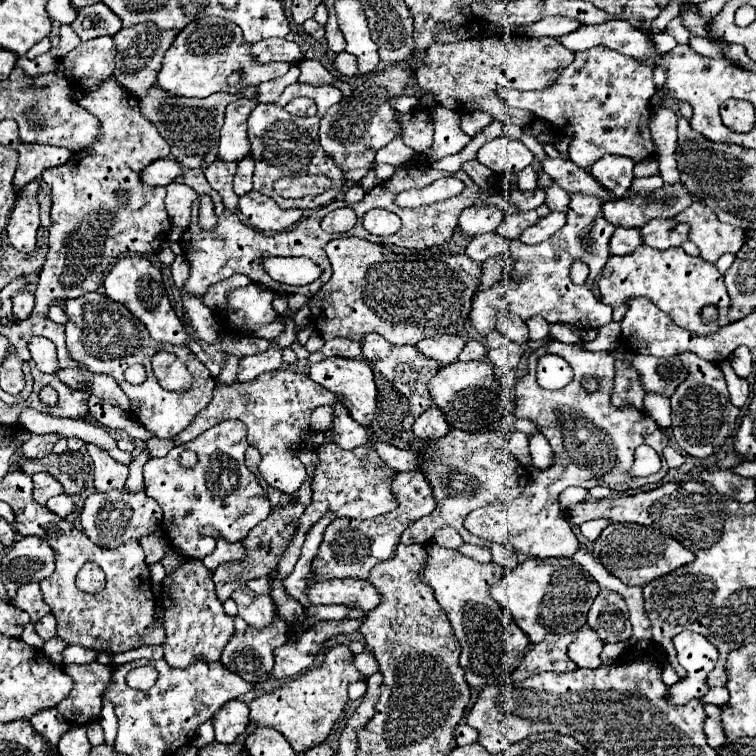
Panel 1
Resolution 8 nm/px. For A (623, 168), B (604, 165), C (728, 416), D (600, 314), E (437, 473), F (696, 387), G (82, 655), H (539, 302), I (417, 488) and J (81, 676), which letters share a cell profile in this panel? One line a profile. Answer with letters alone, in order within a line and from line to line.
A B
C F
D H
E
G
I
J

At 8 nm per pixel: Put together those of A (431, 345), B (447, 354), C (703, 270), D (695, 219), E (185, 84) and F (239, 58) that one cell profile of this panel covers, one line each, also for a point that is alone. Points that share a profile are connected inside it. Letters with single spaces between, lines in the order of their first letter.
A B
C
D
E F

